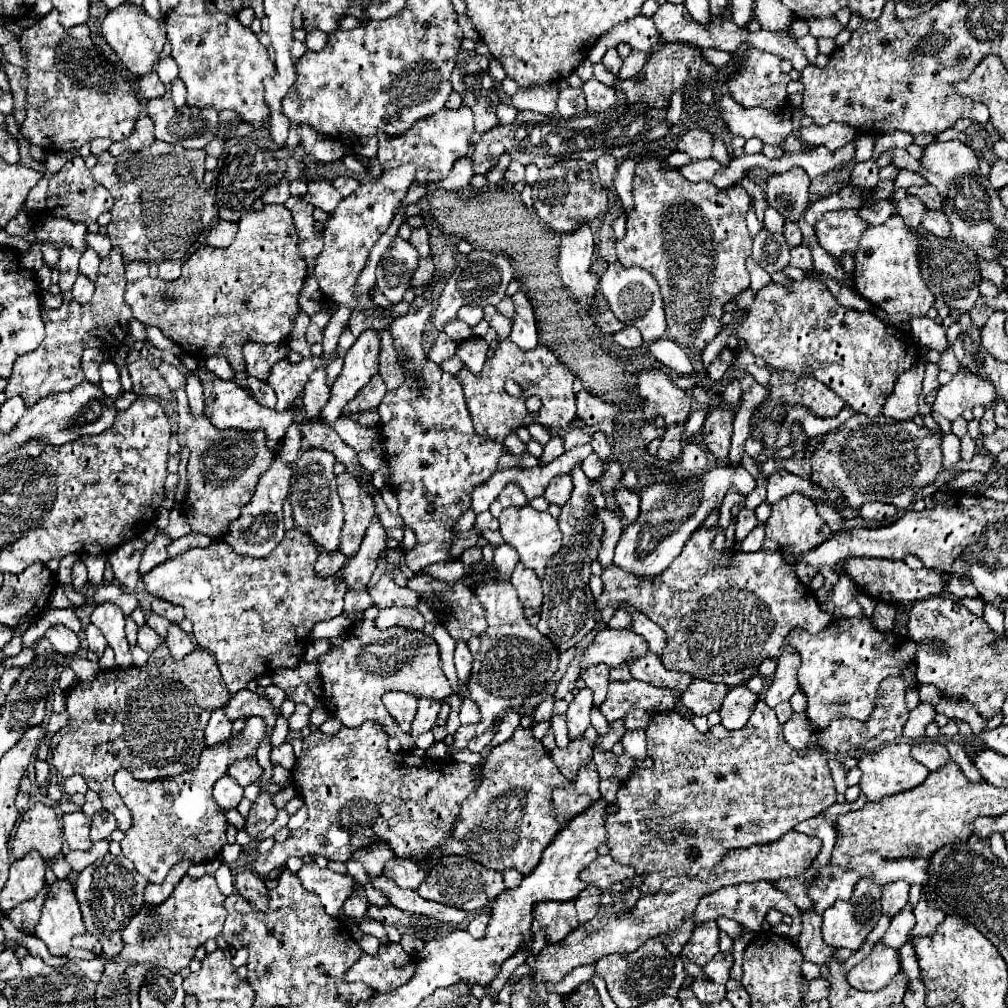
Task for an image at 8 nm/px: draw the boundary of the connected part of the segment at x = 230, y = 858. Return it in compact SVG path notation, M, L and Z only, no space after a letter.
M234 843L234 845L224 845L220 855L222 855L222 861L224 863L234 863L240 857L240 853L242 853L242 847Z

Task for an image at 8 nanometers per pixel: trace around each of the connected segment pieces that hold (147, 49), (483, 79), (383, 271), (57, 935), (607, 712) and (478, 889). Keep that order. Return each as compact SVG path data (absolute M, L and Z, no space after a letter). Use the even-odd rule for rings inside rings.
M124 3L118 9L112 9L104 17L100 31L102 31L102 37L106 39L106 43L118 53L118 57L124 61L126 69L132 75L142 77L142 75L148 75L154 71L154 63L166 43L164 19L152 19L144 9L136 7L134 3Z
M460 49L456 55L456 65L452 69L450 83L462 95L464 105L472 109L476 125L474 129L478 133L486 133L494 125L498 125L494 107L500 97L500 85L490 77L486 57L474 51Z
M396 237L376 267L376 285L390 303L400 303L418 265L418 251Z
M66 879L52 883L34 935L46 943L52 955L62 957L70 951L72 939L82 933L86 933L86 929L72 883Z
M632 679L628 683L614 681L608 687L606 701L598 709L608 721L616 721L616 719L622 719L634 707L648 711L658 705L660 711L672 711L676 707L676 699L680 695L682 693L678 693L678 691L658 689L654 685L648 685L648 683L636 681L636 679Z
M444 855L426 871L426 879L420 883L416 893L420 897L436 901L436 903L444 903L444 905L450 905L450 907L466 909L466 911L476 911L476 909L482 909L482 907L490 905L492 901L496 901L498 893L502 893L504 889L506 887L502 883L500 871L486 869L480 863L472 861L470 857Z

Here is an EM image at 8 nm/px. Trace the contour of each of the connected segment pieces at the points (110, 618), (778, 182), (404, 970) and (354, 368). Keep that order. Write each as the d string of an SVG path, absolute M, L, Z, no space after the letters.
M110 601L96 605L92 615L90 615L90 623L96 625L104 633L108 645L114 649L116 667L130 669L132 667L132 655L130 655L128 641L124 637L124 613L122 613L122 609Z
M802 167L772 175L766 181L766 201L786 221L798 223L808 207L808 185L810 177Z
M382 943L376 955L362 953L358 963L354 963L348 971L344 981L354 983L360 981L368 985L374 993L392 991L414 975L418 967L418 957L406 953L400 943Z
M364 331L344 357L344 367L330 387L330 399L320 411L318 421L322 425L334 425L342 417L342 409L356 393L378 373L378 333Z

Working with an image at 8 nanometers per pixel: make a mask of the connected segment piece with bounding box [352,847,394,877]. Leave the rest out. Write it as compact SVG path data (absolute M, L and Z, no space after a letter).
M374 847L370 851L362 851L362 853L354 853L352 855L354 861L360 861L366 869L368 875L382 875L382 869L386 865L386 861L394 859L394 853L390 849L382 849L382 847Z

